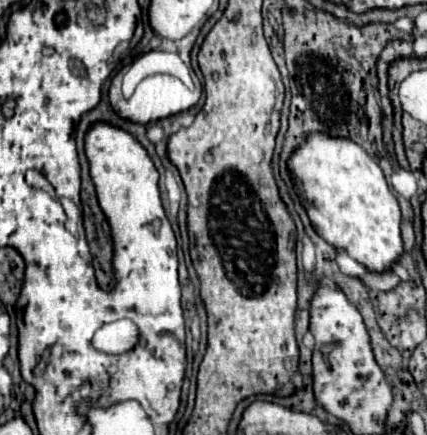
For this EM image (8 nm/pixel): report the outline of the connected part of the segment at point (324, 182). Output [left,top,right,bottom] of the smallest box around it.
[287,131,403,271]

